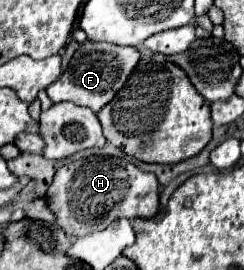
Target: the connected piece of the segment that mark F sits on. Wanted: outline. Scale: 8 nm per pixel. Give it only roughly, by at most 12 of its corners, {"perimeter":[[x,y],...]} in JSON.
{"perimeter":[[85,41],[47,87],[101,111],[139,65],[137,47]]}

